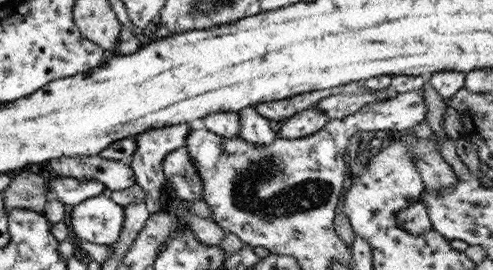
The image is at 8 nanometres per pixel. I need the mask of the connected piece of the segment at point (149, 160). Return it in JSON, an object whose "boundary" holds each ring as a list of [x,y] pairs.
{"boundary":[[[187,123],[166,125],[143,131],[132,138],[135,141],[136,147],[132,153],[132,160],[128,166],[133,170],[138,188],[142,189],[142,192],[146,194],[144,205],[146,205],[146,210],[150,214],[160,211],[159,196],[162,184],[165,183],[162,172],[162,161],[169,152],[176,150],[176,148],[180,148],[180,146],[184,146],[184,142],[186,142],[190,130],[191,128],[188,127]]]}

